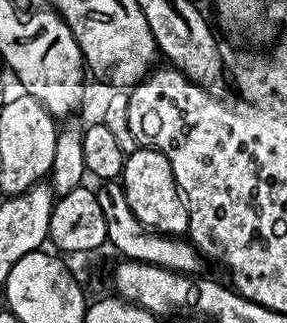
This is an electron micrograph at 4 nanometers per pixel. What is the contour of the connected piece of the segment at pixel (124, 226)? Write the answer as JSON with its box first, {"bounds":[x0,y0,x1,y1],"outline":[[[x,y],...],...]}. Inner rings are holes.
{"bounds":[96,181,204,275],"outline":[[[108,181],[97,186],[96,192],[100,199],[100,211],[104,211],[104,227],[106,228],[106,240],[109,248],[114,248],[116,252],[127,261],[143,261],[149,265],[159,265],[165,269],[170,269],[174,273],[185,273],[187,275],[197,274],[197,269],[204,265],[204,258],[189,240],[183,239],[178,235],[167,235],[164,233],[155,233],[153,229],[147,229],[132,215],[128,207],[128,199],[124,195],[121,184],[118,181]]]}

